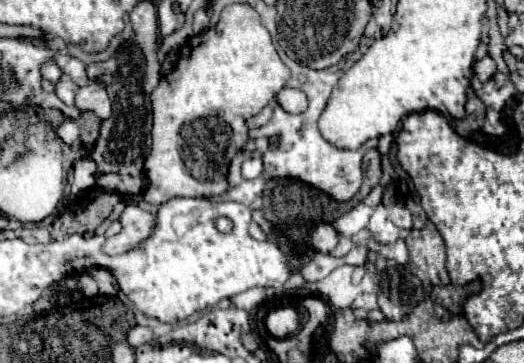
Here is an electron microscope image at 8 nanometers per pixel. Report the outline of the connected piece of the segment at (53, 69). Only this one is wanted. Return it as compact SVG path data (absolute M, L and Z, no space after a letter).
M48 59L46 63L42 63L42 77L50 79L50 81L58 81L60 77L60 67L54 63L54 59Z

